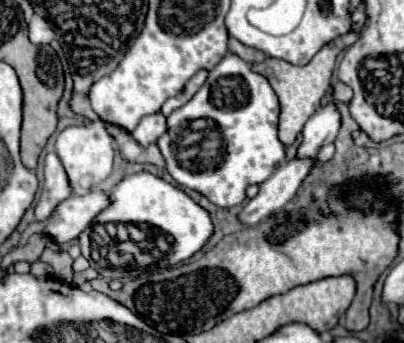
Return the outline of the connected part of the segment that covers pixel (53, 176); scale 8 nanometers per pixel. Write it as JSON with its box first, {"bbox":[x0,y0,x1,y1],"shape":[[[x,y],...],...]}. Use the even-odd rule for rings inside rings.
{"bbox":[35,153,73,223],"shape":[[[47,153],[45,157],[45,185],[41,191],[41,197],[35,205],[35,219],[39,223],[47,221],[53,215],[53,209],[61,201],[73,195],[73,187],[69,185],[69,177],[65,177],[65,169],[61,165],[61,159],[57,153]]]}

